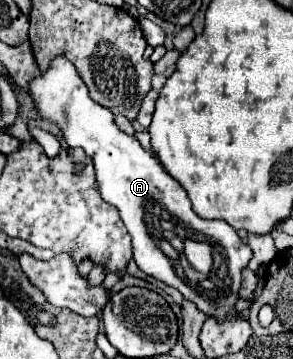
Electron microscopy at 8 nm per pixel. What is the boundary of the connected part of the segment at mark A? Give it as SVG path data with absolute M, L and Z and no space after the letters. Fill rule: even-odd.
M57 57L51 63L49 71L31 83L31 99L35 101L41 117L53 121L59 127L59 131L65 135L65 141L69 147L81 147L81 149L85 149L85 153L89 157L93 157L93 163L97 167L97 183L99 183L101 197L109 205L117 207L121 221L129 229L129 235L133 237L133 261L137 263L137 267L143 273L163 281L165 285L175 287L177 291L181 291L183 299L195 303L195 307L199 311L203 311L207 317L213 317L221 323L227 317L227 313L235 307L237 293L239 293L241 281L243 281L241 269L245 269L252 258L252 250L249 245L241 245L239 235L225 221L205 221L191 209L191 201L189 201L187 193L183 191L183 187L179 187L179 183L175 183L163 171L159 161L151 153L147 153L135 137L125 135L113 123L113 113L109 109L91 101L87 87L81 81L81 77L77 75L71 61L67 61L65 57ZM161 209L167 211L171 217L177 217L179 221L183 221L193 231L203 233L211 239L217 239L217 243L221 243L223 249L227 251L227 269L229 269L231 287L229 287L229 293L225 297L221 297L217 303L203 297L193 287L189 287L185 281L181 281L181 278L172 270L174 267L169 262L170 259L159 249L159 243L155 243L155 239L151 237L147 221L153 219L155 213Z

